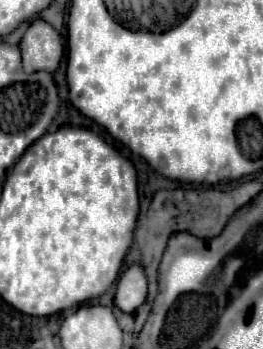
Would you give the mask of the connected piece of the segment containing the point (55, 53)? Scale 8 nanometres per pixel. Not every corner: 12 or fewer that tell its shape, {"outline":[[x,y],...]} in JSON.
{"outline":[[37,19],[21,39],[25,73],[53,73],[63,39]]}

